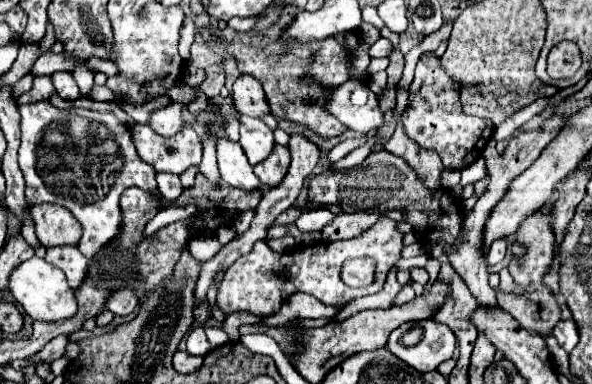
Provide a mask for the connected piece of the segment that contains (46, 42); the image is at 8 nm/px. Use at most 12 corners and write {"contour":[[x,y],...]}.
{"contour":[[48,21],[39,42],[41,52],[48,52],[55,43],[54,28]]}

